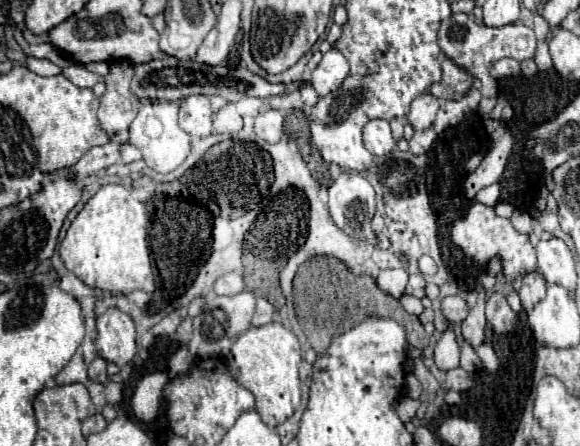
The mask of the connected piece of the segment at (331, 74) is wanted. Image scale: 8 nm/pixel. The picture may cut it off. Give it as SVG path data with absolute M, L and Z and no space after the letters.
M332 48L330 52L324 54L324 58L316 66L316 70L312 70L310 82L312 82L314 90L320 96L324 96L324 94L330 94L332 90L338 90L346 76L348 76L348 62L340 54L340 50Z

